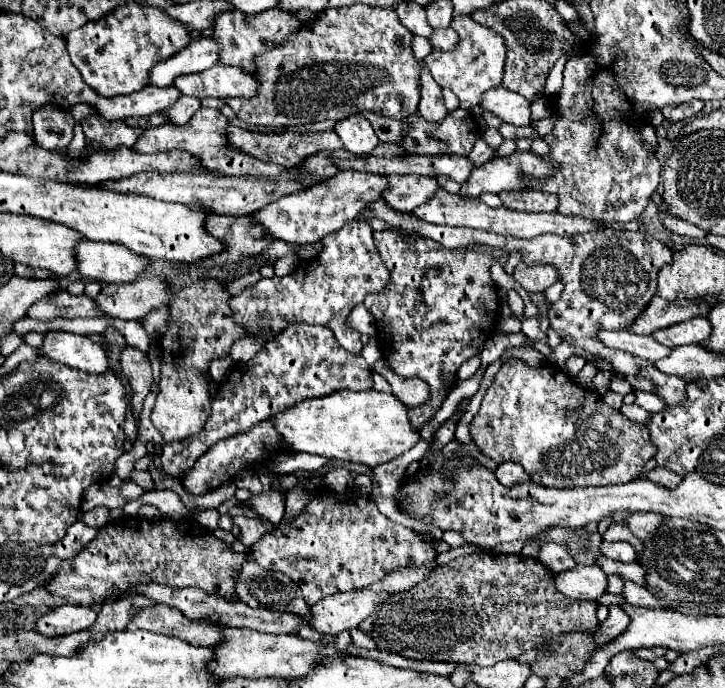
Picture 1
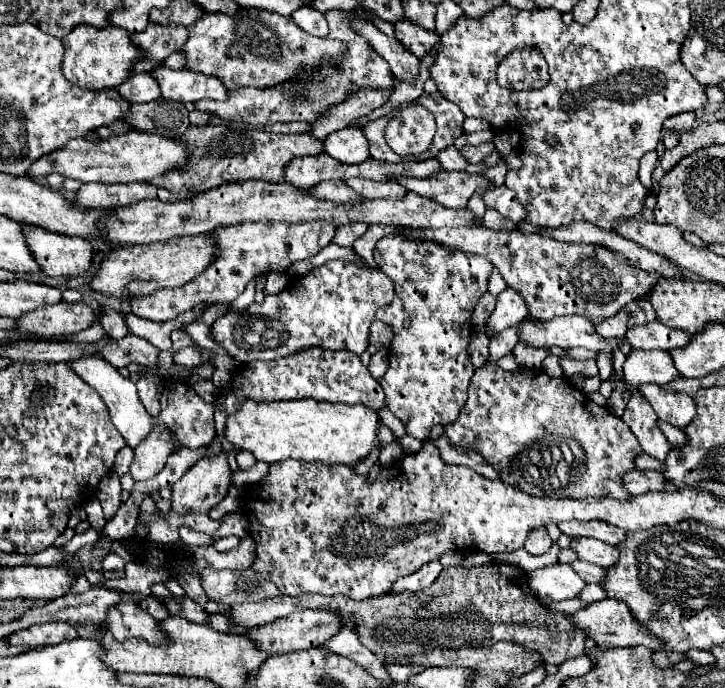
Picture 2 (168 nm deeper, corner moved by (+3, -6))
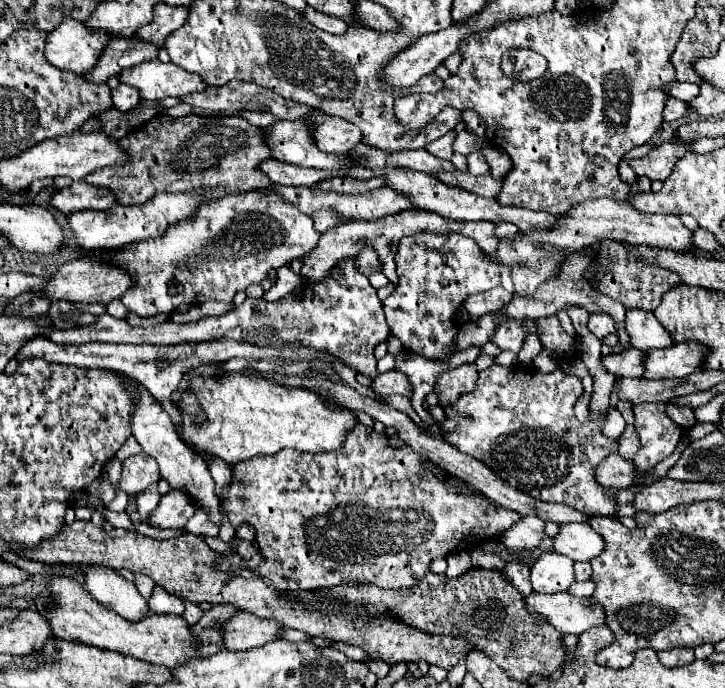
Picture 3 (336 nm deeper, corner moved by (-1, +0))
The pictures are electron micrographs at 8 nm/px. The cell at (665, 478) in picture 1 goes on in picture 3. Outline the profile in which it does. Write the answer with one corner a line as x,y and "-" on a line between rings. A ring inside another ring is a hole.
610,453
604,463
596,467
596,483
602,487
624,489
632,481
632,471
636,471
634,463
622,459
618,453

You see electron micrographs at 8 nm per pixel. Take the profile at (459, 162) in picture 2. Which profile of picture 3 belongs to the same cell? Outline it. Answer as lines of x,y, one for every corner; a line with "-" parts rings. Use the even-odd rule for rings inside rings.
450,131
448,135
442,135
440,139
432,141
426,145
426,151
440,157
440,159
450,159
452,157
452,141
456,137
456,131

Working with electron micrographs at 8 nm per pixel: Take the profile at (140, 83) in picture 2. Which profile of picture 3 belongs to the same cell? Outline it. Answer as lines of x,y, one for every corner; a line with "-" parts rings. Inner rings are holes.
118,85
112,91
112,109
116,109
116,111
128,113
134,107
138,107
138,103
140,103
140,95
136,95
136,91
132,91
132,87

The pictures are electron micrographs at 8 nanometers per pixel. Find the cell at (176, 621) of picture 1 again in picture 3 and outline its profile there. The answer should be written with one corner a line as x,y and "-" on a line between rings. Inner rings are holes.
90,563
82,567
82,573
84,587
102,607
118,613
128,621
140,621
146,615
148,605
138,593
136,585
132,581
126,581
114,569

